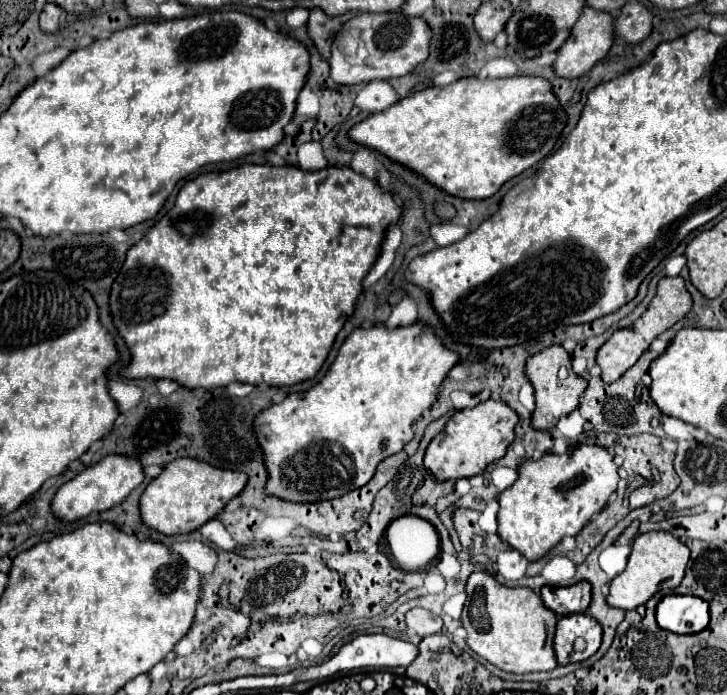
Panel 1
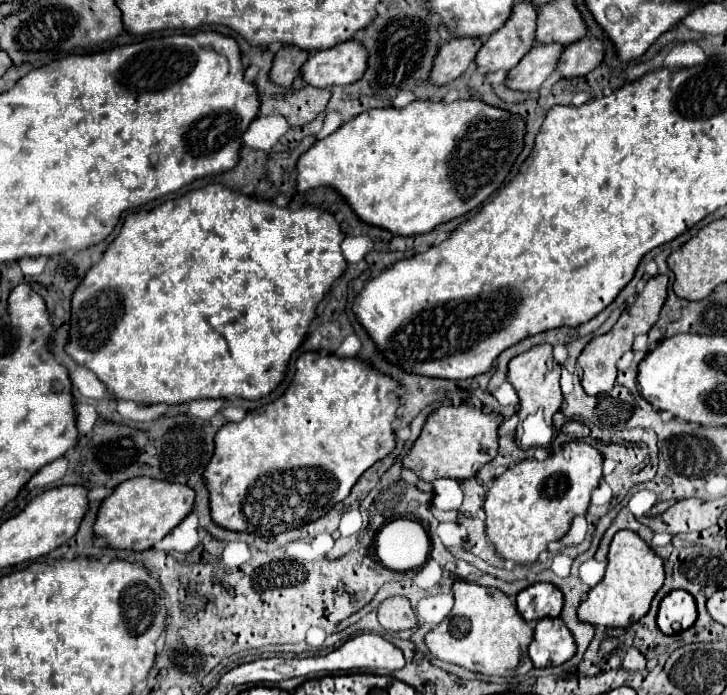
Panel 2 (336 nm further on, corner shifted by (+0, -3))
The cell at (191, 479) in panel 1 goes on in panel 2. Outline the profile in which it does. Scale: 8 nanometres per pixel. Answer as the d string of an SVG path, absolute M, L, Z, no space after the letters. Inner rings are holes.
M134 477L120 483L114 493L102 501L94 533L98 537L106 537L108 545L114 549L150 549L192 513L194 499L196 493L186 485L156 481L152 477Z

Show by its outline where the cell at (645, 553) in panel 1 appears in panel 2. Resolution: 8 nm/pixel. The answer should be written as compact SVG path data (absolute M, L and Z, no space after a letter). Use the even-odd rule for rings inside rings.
M632 531L616 533L610 543L608 553L608 567L604 579L590 589L588 599L580 603L580 619L586 619L586 623L592 623L596 627L628 627L642 619L654 595L664 583L664 559L656 555L650 545L640 539L640 535Z

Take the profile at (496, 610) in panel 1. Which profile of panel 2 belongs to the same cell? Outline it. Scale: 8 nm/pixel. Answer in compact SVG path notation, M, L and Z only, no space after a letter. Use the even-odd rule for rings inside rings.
M460 579L454 583L454 599L456 601L450 615L426 635L426 645L434 657L462 665L470 671L498 677L524 675L534 667L528 657L528 645L534 637L534 623L528 623L518 615L514 599L500 589L474 585Z

